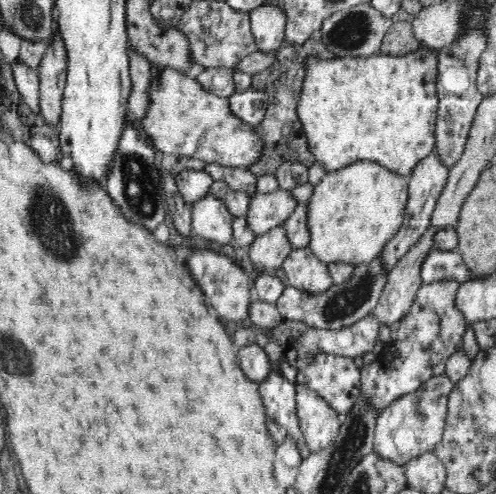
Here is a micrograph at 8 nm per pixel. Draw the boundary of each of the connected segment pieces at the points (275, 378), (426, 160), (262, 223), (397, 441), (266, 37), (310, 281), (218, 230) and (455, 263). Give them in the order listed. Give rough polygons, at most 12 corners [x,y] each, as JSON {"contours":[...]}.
{"contours":[[[271,371],[259,393],[272,419],[296,439],[302,458],[311,450],[301,434],[295,383]],[[438,150],[409,176],[402,226],[380,255],[390,272],[430,224],[451,167]],[[290,191],[256,192],[247,210],[256,237],[284,225],[297,204]],[[445,374],[393,400],[372,450],[400,467],[435,449],[453,383]],[[278,6],[249,14],[257,50],[268,54],[284,42],[287,17]],[[310,246],[282,264],[288,284],[308,292],[333,285]],[[208,192],[192,205],[192,232],[232,244],[233,217]],[[432,249],[422,284],[476,279],[454,251]]]}

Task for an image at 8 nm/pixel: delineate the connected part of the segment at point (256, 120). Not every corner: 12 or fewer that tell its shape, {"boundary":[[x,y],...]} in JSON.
{"boundary":[[250,88],[229,96],[233,115],[260,125],[267,96]]}

